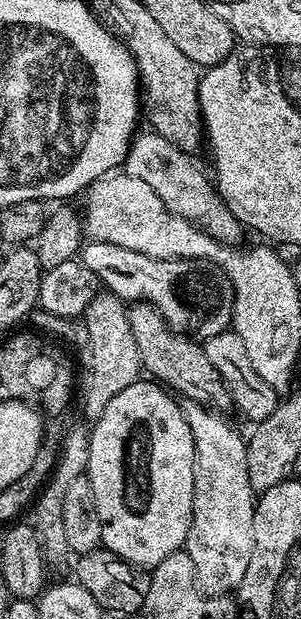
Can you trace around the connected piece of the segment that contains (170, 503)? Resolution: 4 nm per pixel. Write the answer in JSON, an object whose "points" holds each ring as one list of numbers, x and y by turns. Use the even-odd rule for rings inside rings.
{"points":[[139,381,128,385,128,389,116,393,116,397,112,397,112,401,108,401,108,409,104,409,104,413,99,419,93,420,90,433,90,452,86,466,86,475,92,485,92,497,96,497,96,513,100,517,101,546,143,569,152,569,156,565,160,565,160,561,164,561,164,557,185,548,194,512,194,438,192,429,188,429,188,421,184,421,184,413,179,400,165,386,154,381,149,382]]}

